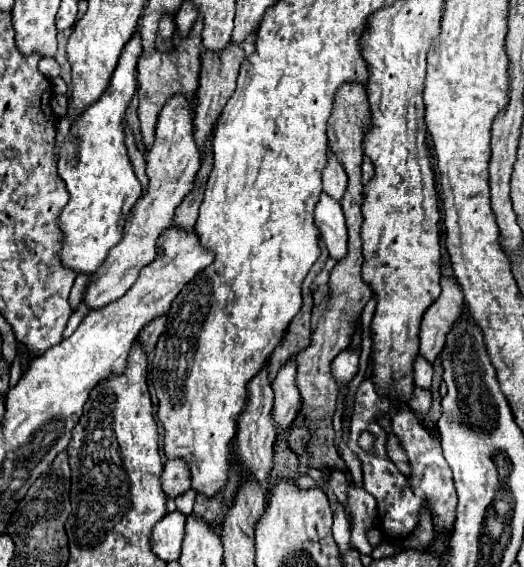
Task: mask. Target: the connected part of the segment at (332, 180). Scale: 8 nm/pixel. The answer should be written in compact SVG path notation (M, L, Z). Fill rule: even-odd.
M328 150L328 164L326 164L326 168L322 170L324 192L326 192L328 196L332 196L334 200L342 200L346 182L348 182L348 178L344 176L344 170L340 168L340 162L338 162L336 156L332 154L332 150Z

